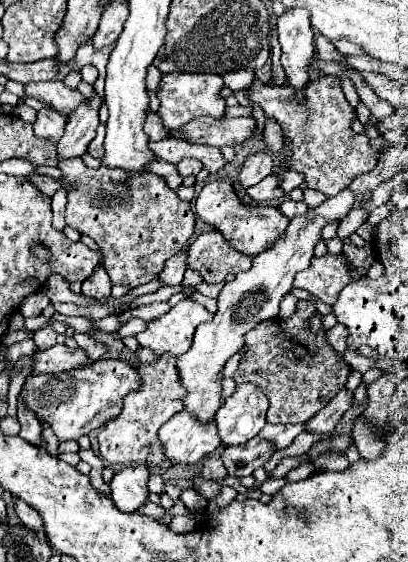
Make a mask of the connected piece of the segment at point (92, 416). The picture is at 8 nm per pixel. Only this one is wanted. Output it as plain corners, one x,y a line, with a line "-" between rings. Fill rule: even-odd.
99,359
89,365
55,375
29,375
21,387
19,401
43,423
47,423
59,441
77,441
89,431
105,425
121,411
123,397
129,389
139,387
139,377
133,365
117,359

